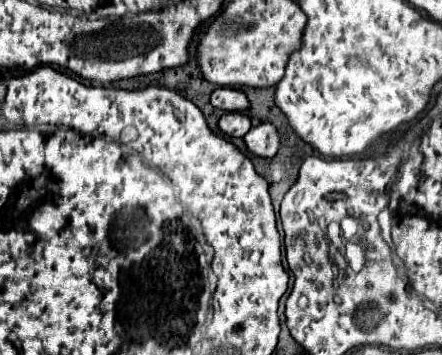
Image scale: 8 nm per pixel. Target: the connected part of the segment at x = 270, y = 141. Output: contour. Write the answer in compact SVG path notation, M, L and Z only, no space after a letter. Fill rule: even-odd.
M260 124L260 128L250 128L244 136L246 148L262 158L272 158L280 146L280 136L272 124Z

